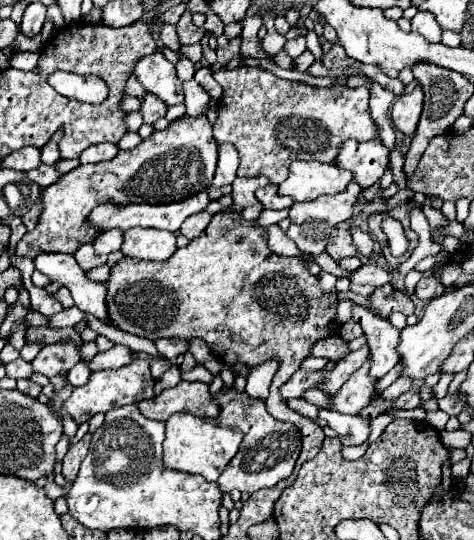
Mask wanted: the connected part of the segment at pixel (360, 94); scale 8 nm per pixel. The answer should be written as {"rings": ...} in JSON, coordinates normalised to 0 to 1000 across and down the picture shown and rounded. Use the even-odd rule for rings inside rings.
{"rings":[[[546,124],[462,128],[454,150],[470,161],[462,213],[449,231],[454,261],[483,261],[504,280],[504,328],[559,324],[589,343],[605,328],[614,298],[698,302],[728,257],[778,261],[795,250],[778,213],[778,169],[770,161],[673,165],[601,150]]]}

